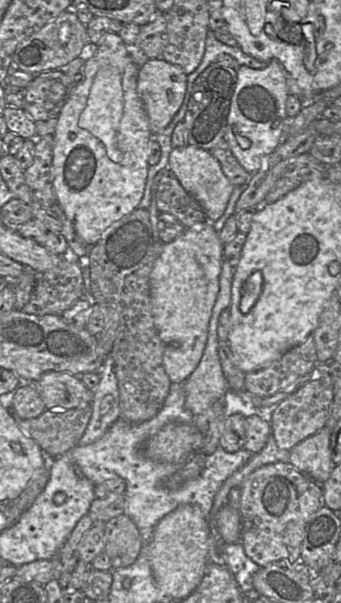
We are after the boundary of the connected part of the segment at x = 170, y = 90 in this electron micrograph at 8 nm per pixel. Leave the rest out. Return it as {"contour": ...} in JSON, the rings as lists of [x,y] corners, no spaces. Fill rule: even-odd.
{"contour":[[[148,59],[139,68],[137,93],[144,104],[153,137],[163,132],[180,109],[187,89],[187,76],[181,67],[162,59]]]}

